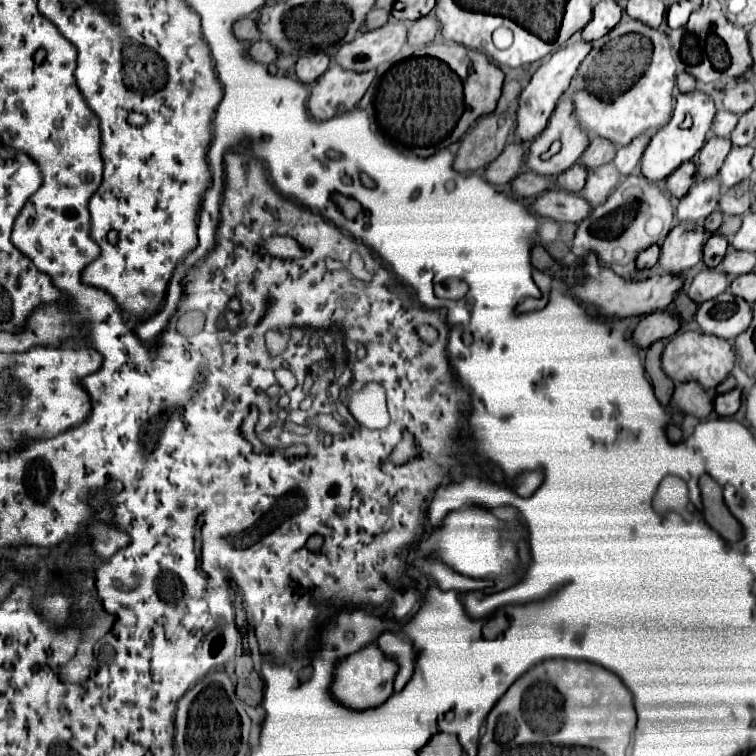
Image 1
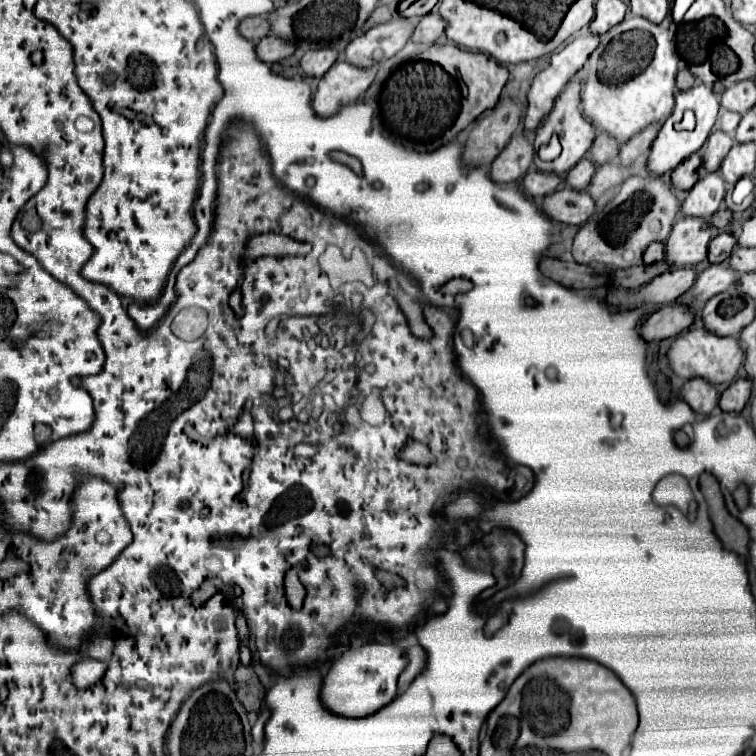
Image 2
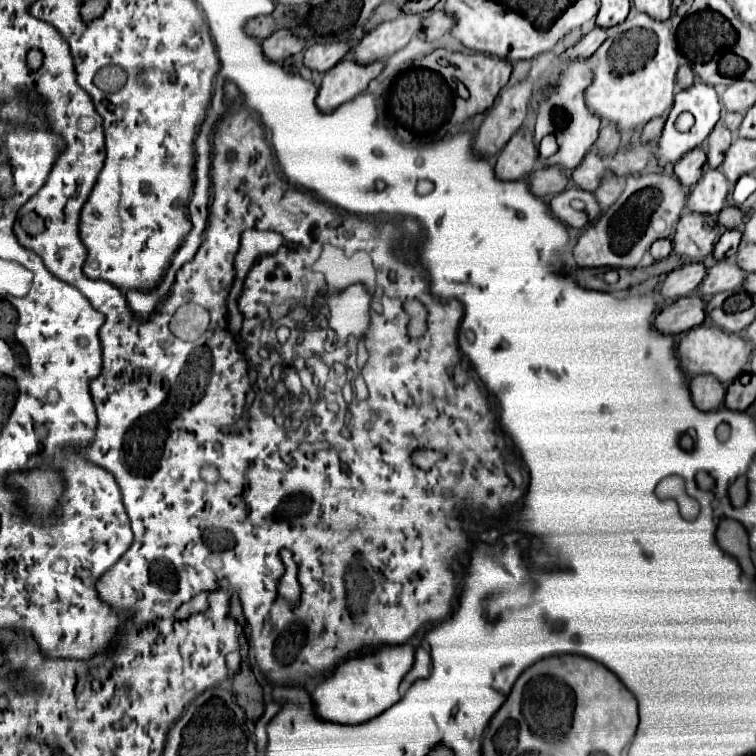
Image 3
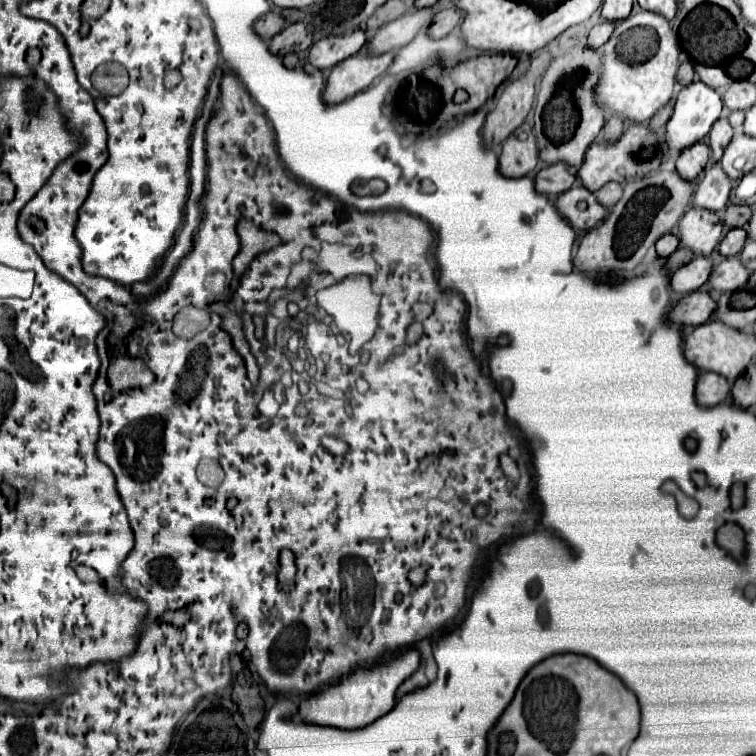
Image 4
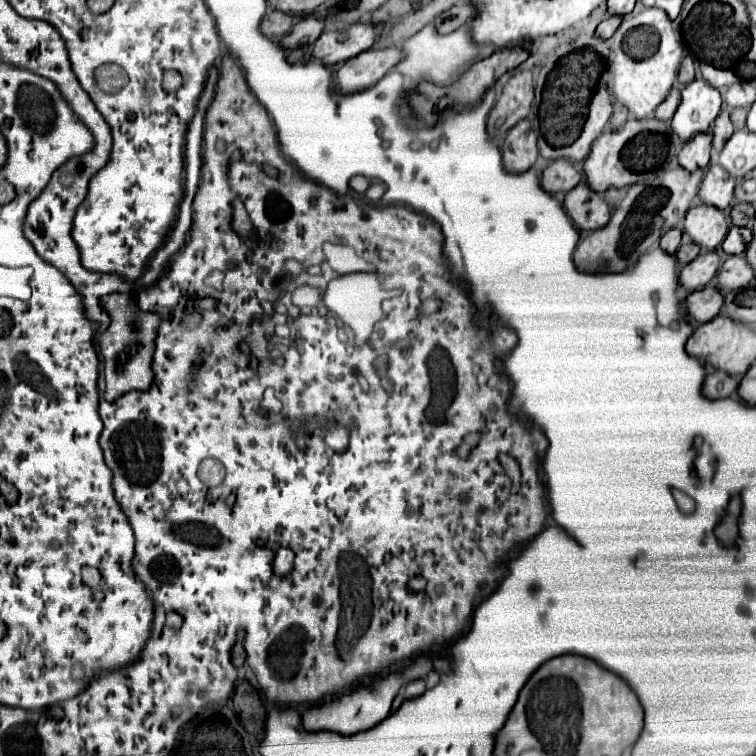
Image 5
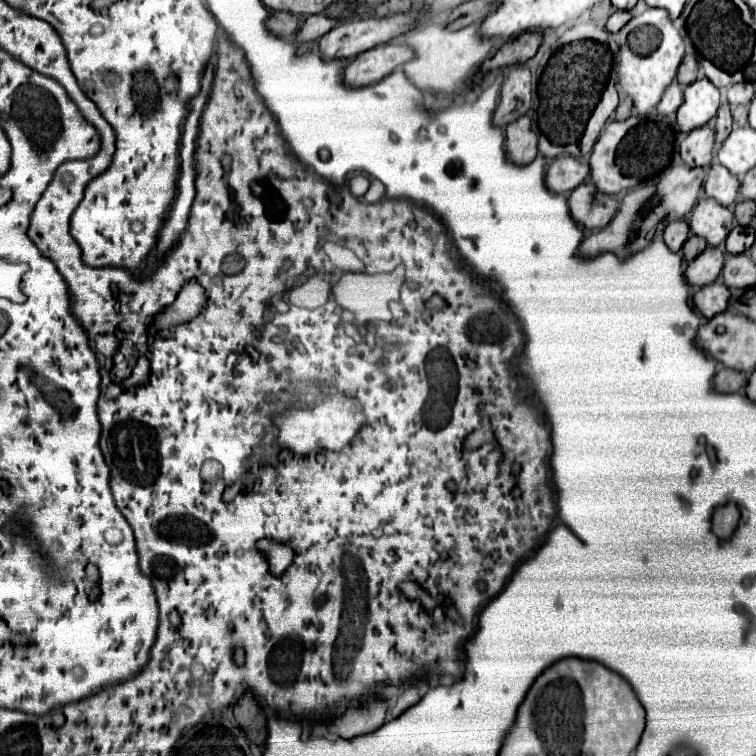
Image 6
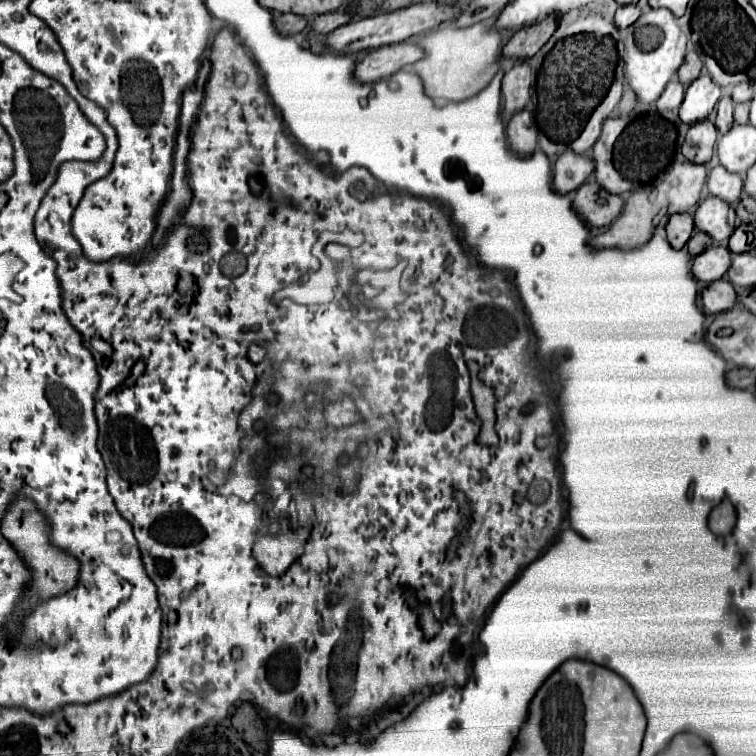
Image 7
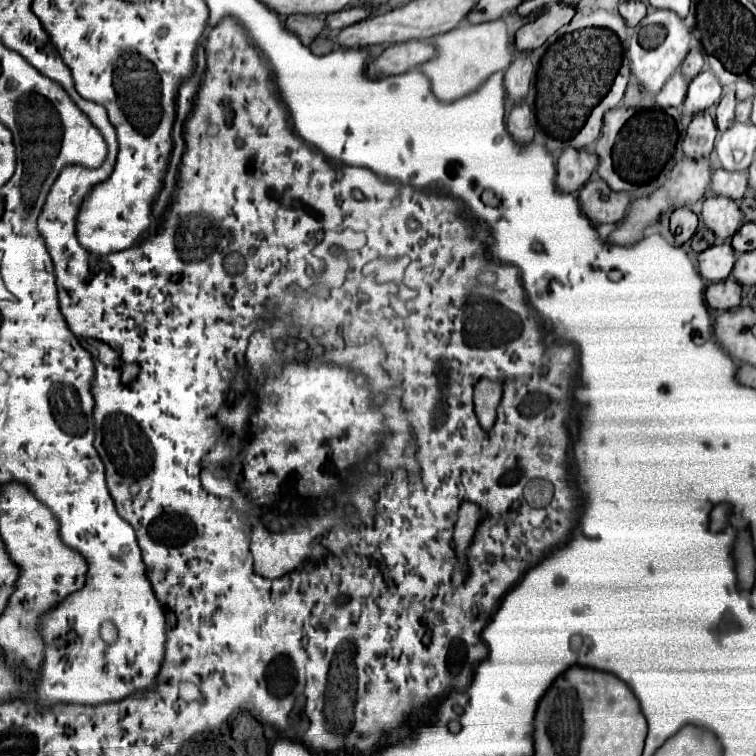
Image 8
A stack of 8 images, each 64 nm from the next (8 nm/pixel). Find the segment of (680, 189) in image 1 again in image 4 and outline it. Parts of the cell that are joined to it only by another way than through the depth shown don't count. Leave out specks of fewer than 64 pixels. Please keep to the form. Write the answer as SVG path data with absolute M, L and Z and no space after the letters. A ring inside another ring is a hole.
M700 140L698 144L692 144L680 152L680 156L676 160L676 170L680 172L682 178L696 180L700 176L700 172L704 170L708 158L710 158L710 148L704 140Z

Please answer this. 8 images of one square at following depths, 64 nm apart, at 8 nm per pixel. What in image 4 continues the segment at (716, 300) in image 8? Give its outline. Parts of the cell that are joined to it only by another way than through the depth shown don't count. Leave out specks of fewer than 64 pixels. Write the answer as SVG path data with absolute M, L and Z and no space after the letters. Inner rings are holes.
M696 290L692 294L686 294L680 304L676 304L670 312L670 320L674 324L684 326L698 326L708 322L708 318L716 310L716 300L706 290Z

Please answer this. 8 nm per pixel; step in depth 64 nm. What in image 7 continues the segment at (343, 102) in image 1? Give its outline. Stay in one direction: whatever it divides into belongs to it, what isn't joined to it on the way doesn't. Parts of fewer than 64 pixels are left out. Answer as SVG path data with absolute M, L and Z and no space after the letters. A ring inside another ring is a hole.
M398 42L390 46L380 46L356 64L356 80L378 82L396 74L398 70L414 64L424 56L424 50L414 42Z

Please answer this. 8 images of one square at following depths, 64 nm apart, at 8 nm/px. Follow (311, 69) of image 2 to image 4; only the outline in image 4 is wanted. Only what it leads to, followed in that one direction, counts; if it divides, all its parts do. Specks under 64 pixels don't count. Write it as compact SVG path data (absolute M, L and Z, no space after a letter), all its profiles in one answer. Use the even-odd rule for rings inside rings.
M362 30L348 32L348 36L326 36L324 40L318 40L310 48L308 62L320 70L332 68L334 64L342 62L344 58L358 54L364 48L366 40L368 40L368 36Z

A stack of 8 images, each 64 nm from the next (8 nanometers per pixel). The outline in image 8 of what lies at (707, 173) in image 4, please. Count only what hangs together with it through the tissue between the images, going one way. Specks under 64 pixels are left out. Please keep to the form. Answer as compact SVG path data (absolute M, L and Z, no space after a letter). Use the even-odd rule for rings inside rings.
M718 168L712 176L712 190L720 196L740 200L748 188L748 176L744 172L728 172Z

